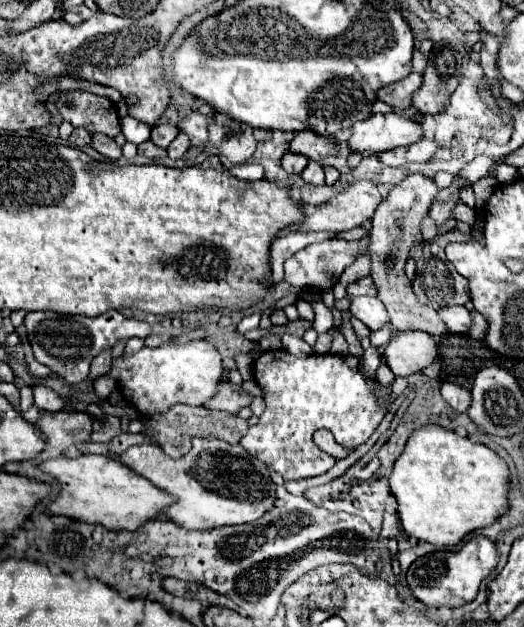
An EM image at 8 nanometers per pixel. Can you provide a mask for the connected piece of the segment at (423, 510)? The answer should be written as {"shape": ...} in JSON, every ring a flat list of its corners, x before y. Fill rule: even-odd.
{"shape":[[438,425,414,429,408,443,394,463,390,475,390,491,398,501,398,517,404,533,432,545,458,545,462,537,474,529,488,527,508,509,508,467,486,445,472,443]]}

